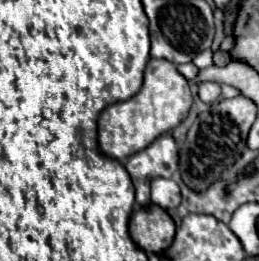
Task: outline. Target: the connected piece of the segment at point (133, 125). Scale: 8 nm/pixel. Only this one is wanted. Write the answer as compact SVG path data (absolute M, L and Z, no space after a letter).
M150 59L144 73L142 89L128 101L108 105L98 117L98 149L102 155L126 161L126 157L146 149L154 139L178 127L192 107L192 93L188 81L176 71L174 63L164 59Z

